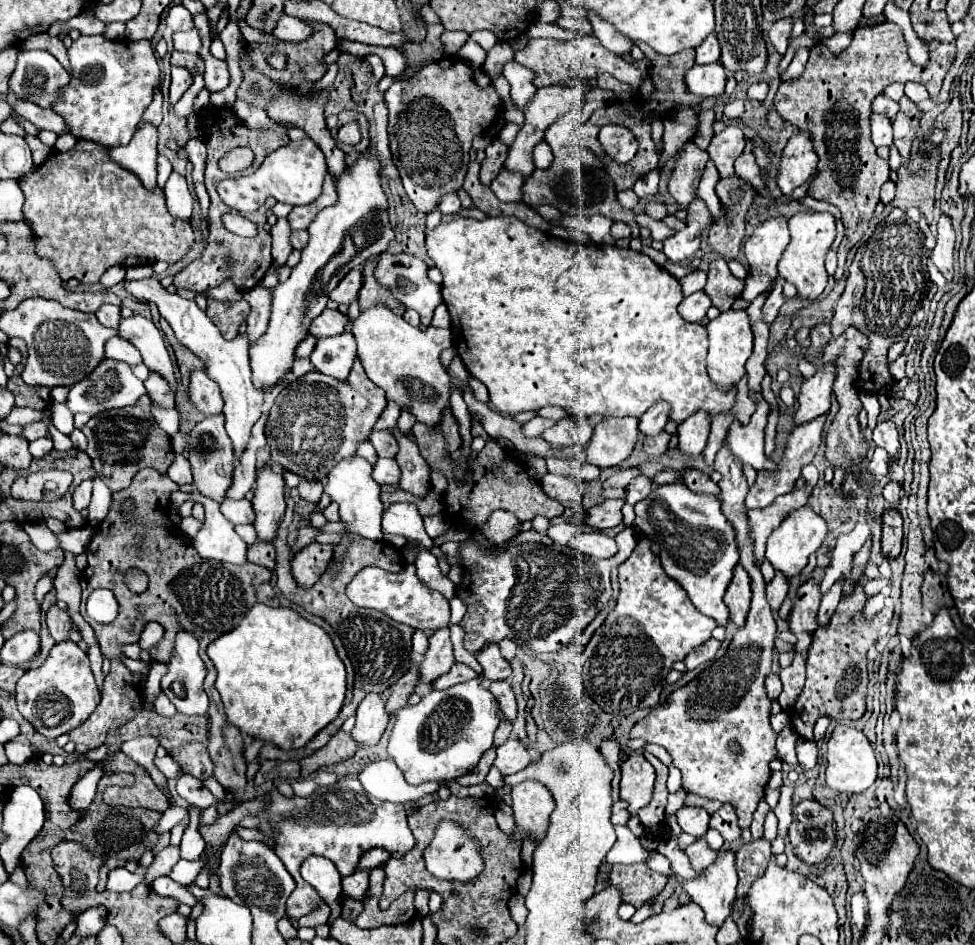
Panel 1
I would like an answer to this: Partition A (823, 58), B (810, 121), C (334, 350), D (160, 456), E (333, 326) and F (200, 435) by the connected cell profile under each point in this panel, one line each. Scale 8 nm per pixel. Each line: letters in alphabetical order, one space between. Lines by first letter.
A B
C
D
E
F

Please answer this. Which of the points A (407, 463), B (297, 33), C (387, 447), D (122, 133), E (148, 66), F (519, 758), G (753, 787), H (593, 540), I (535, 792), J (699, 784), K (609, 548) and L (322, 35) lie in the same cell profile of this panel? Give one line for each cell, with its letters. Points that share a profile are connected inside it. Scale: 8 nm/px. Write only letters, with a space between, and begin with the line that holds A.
A
B
C
D E
F
G J
H K
I
L

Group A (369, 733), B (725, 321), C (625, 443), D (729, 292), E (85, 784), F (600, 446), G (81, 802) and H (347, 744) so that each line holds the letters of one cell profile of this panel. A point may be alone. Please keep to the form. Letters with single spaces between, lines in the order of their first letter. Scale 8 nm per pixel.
A
B
C F
D
E G
H

